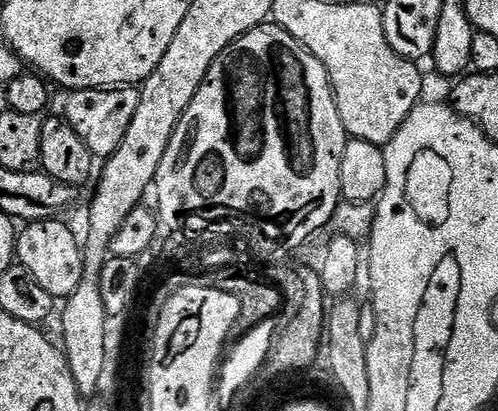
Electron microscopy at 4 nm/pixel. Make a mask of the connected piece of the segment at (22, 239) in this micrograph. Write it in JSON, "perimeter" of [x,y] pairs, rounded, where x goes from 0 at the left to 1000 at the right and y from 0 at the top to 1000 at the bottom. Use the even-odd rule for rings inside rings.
{"perimeter":[[[90,533],[50,545],[32,579],[32,635],[92,698],[106,727],[133,727],[169,684],[169,611],[145,557],[120,533]]]}

